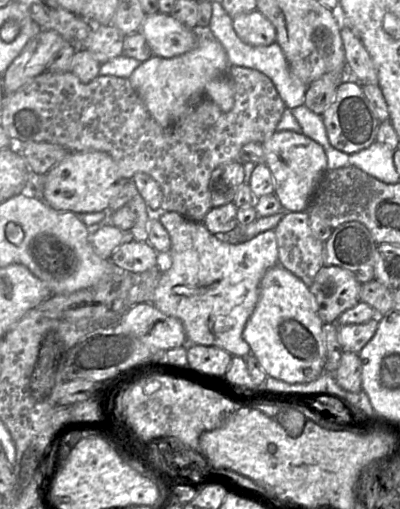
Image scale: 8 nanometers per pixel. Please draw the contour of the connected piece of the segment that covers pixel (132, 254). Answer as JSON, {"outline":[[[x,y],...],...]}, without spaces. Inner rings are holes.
{"outline":[[[129,240],[111,254],[114,266],[133,273],[142,273],[159,266],[159,253],[148,241]]]}

